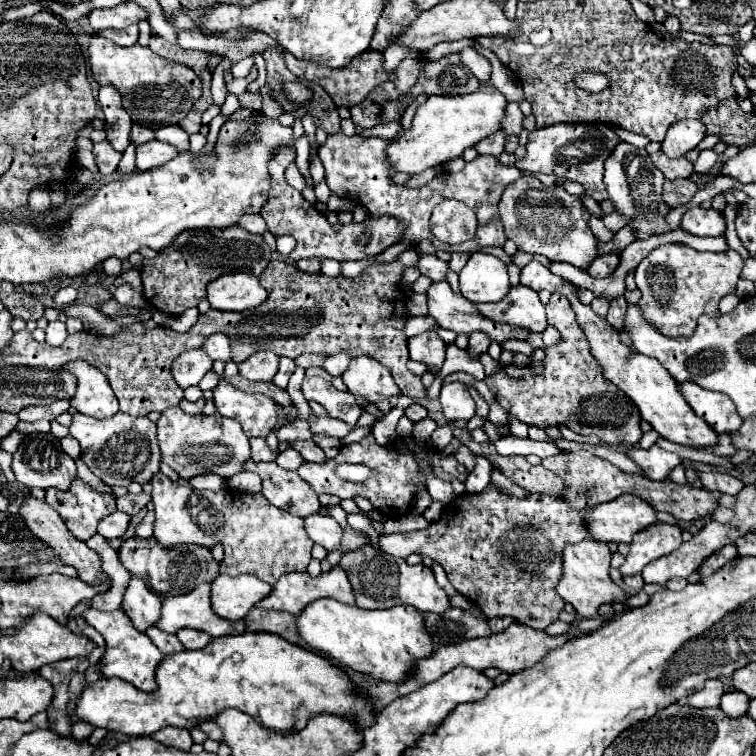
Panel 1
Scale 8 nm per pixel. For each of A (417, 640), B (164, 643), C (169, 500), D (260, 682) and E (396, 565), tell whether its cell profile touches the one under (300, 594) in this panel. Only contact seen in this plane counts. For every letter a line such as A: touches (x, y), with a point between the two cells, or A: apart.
A: touches (327, 597)
B: apart
C: touches (288, 573)
D: apart
E: touches (349, 582)

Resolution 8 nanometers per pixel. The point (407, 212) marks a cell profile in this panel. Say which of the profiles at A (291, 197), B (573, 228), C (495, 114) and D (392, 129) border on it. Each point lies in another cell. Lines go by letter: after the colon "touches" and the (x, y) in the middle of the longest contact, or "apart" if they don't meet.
A: touches (394, 218)
B: touches (498, 207)
C: touches (388, 157)
D: touches (375, 136)

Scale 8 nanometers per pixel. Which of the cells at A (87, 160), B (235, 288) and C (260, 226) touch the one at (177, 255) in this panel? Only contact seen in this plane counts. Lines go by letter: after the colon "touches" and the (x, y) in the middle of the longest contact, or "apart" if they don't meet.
A: apart
B: touches (227, 274)
C: touches (248, 231)

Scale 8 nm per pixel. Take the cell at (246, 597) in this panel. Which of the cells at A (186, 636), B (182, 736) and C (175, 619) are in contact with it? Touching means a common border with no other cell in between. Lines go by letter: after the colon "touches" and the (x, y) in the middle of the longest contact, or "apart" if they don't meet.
A: apart
B: apart
C: touches (215, 612)

